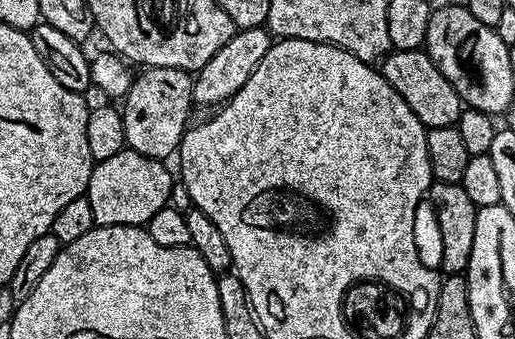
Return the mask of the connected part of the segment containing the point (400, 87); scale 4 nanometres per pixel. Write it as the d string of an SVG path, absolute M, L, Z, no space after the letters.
M391 50L390 54L381 60L380 70L388 85L392 85L392 89L396 89L400 97L404 97L404 105L408 105L408 109L416 113L423 127L453 127L457 124L464 110L462 98L458 96L456 89L452 89L452 81L448 81L448 77L444 77L440 69L436 69L432 57L427 55L425 50Z

